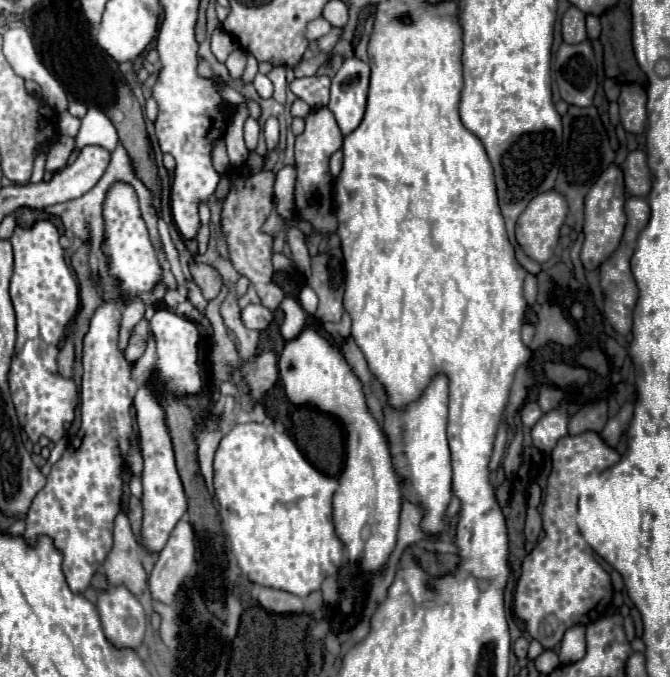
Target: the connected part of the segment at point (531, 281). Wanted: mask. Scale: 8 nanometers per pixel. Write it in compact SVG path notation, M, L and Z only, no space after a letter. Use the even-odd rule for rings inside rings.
M528 273L524 281L524 294L528 305L533 305L536 302L537 292L536 276Z

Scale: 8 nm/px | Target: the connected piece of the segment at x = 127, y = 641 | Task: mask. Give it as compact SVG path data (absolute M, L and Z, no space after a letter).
M112 587L98 597L98 613L106 639L118 649L140 649L146 615L140 601L126 587Z

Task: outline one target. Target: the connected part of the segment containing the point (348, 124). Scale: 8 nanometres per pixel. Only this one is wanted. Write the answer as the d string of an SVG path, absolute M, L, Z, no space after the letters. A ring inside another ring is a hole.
M350 57L332 79L328 109L334 113L342 135L350 135L362 121L368 95L368 63Z

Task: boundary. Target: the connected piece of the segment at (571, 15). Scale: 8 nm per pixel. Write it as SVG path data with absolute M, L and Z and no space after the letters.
M570 7L564 17L562 17L562 37L566 43L580 43L586 39L586 23L584 23L586 15L576 9Z

